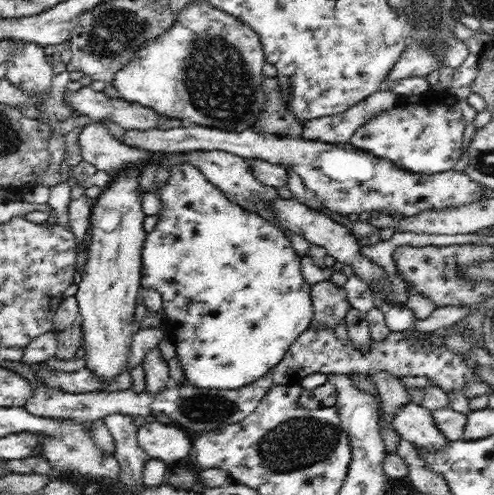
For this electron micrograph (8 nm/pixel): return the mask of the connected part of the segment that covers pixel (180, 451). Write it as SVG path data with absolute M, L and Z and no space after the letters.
M149 418L142 426L138 427L137 441L141 448L148 452L151 459L162 460L170 466L182 463L185 461L185 457L193 452L193 442L184 428L176 426L174 423L162 423L153 418Z

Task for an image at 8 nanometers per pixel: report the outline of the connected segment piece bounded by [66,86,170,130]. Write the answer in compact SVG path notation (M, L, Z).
M84 86L78 92L66 93L76 112L101 120L111 118L126 130L156 129L166 126L166 122L170 120L170 115L156 110L153 106L121 99L110 88L94 91L90 86Z

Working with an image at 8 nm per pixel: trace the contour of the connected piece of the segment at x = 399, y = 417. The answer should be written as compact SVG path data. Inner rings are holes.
M412 400L395 408L389 424L403 440L418 446L439 447L448 441L435 427L431 410Z

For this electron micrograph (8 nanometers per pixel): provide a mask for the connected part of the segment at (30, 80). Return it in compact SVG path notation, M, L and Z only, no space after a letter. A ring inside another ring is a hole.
M9 39L12 44L8 56L6 56L6 77L13 83L24 85L28 89L38 89L38 91L50 90L50 80L54 75L52 64L47 62L44 48L36 41L23 41Z

